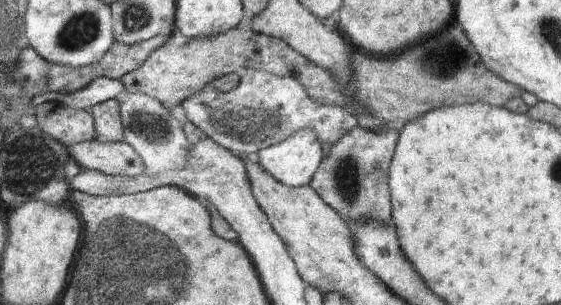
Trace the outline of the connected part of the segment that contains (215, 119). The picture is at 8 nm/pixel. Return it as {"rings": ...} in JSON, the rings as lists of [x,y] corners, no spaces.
{"rings":[[[238,68],[235,73],[239,84],[232,91],[221,92],[208,86],[181,103],[186,119],[232,155],[254,157],[258,150],[304,128],[313,129],[322,143],[334,145],[350,128],[359,125],[359,119],[348,109],[310,99],[297,79],[252,68]]]}

